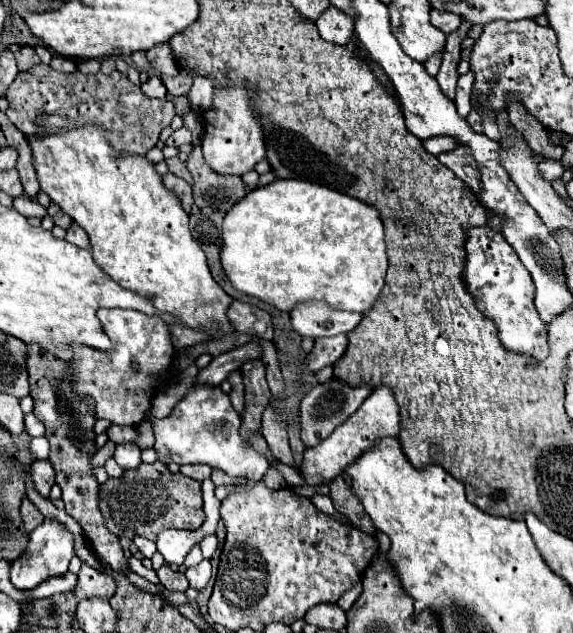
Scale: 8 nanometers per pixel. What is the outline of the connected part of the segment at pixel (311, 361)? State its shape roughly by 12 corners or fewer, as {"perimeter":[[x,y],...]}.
{"perimeter":[[348,336],[316,338],[306,356],[308,368],[318,372],[334,364],[348,346]]}

